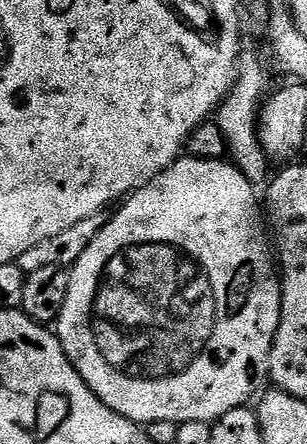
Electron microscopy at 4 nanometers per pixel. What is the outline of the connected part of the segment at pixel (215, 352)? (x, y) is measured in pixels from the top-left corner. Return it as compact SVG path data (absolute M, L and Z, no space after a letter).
M182 156L158 177L151 179L151 183L129 194L120 206L122 209L106 220L99 235L91 239L91 247L87 247L87 251L83 251L83 255L79 255L79 259L69 269L67 303L63 303L63 311L56 319L55 332L75 371L79 371L87 387L91 387L94 395L111 407L111 411L142 427L156 421L170 421L176 425L192 421L212 423L227 415L227 411L246 408L250 404L249 400L258 396L257 388L269 377L269 356L281 318L281 278L271 248L271 237L263 220L263 205L257 193L258 190L245 178L243 171L239 171L228 160L212 161Z

